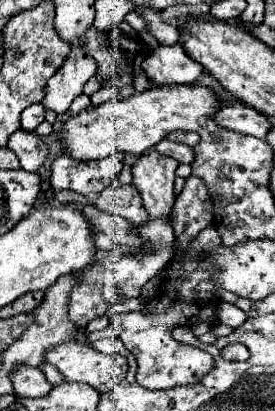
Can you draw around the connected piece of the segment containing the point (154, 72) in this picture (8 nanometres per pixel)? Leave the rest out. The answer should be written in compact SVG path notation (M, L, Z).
M179 43L175 45L159 45L151 55L143 61L143 69L147 77L155 85L173 85L173 83L193 83L205 71L195 59L191 59Z

